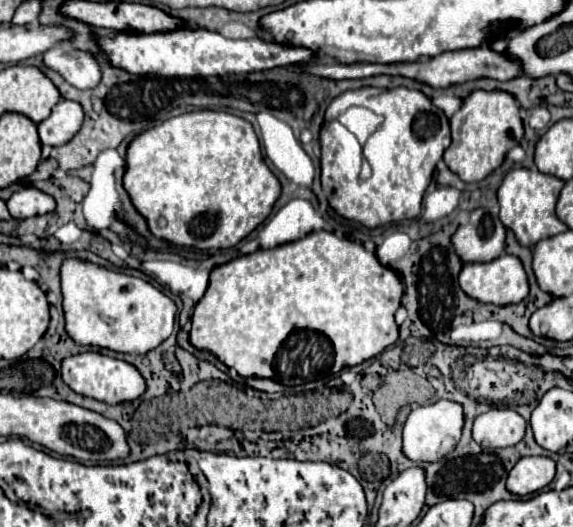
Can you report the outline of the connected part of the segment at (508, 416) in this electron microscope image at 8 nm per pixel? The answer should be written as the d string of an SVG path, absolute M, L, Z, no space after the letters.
M491 409L473 423L473 439L487 449L513 447L525 435L525 419L513 409Z

